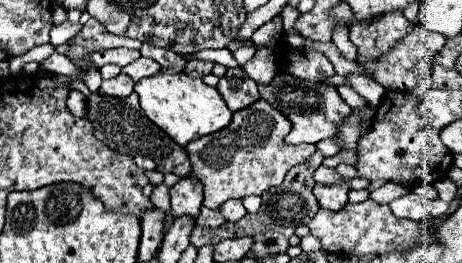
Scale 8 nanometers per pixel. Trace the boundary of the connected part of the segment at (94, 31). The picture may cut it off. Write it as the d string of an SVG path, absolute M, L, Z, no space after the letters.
M90 18L82 30L76 34L76 40L72 44L72 48L66 52L66 56L76 64L76 66L82 66L82 68L88 68L90 64L82 62L82 56L88 54L88 52L96 52L96 50L108 50L108 48L134 48L134 50L140 50L142 42L140 40L132 40L132 38L126 38L126 36L116 36L116 34L110 34L96 18Z

